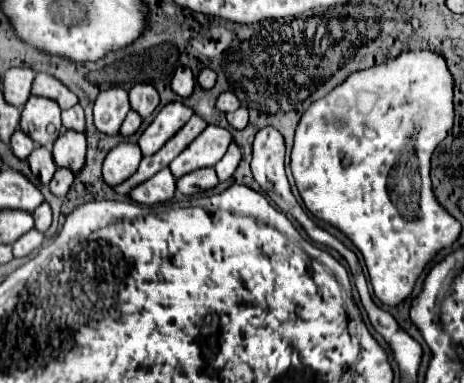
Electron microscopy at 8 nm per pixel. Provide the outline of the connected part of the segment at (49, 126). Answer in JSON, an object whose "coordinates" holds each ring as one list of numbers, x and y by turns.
{"coordinates":[[29,96,21,112,21,130,41,146,53,144,61,132,59,104,43,96]]}

